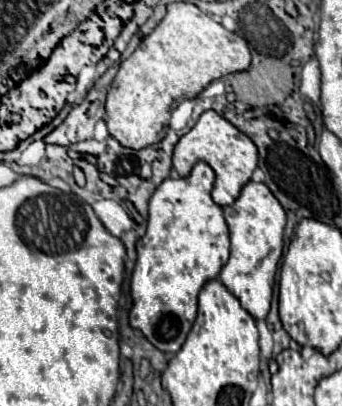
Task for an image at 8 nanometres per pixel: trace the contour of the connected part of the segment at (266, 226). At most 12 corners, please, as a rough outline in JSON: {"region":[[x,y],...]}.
{"region":[[249,181],[223,207],[219,281],[253,319],[271,307],[287,216]]}

